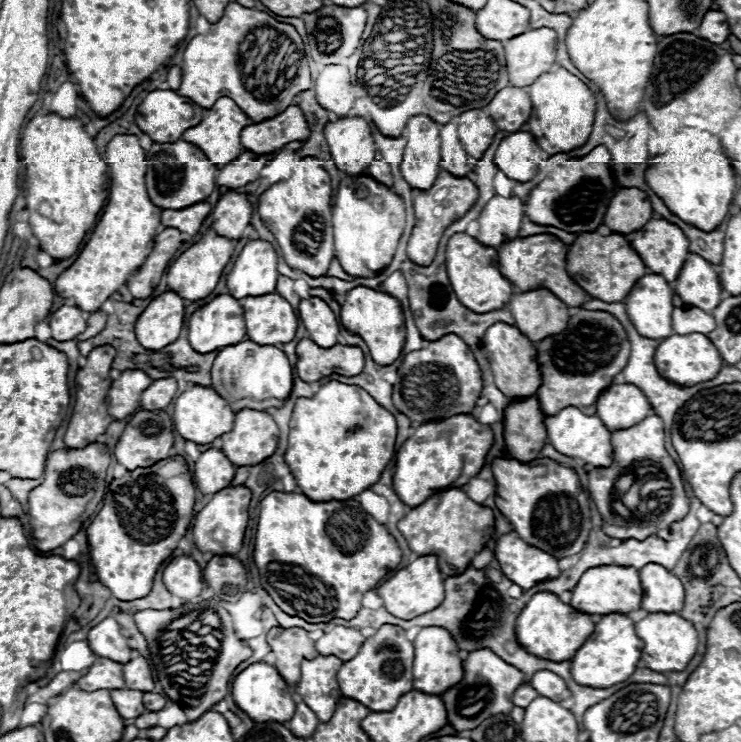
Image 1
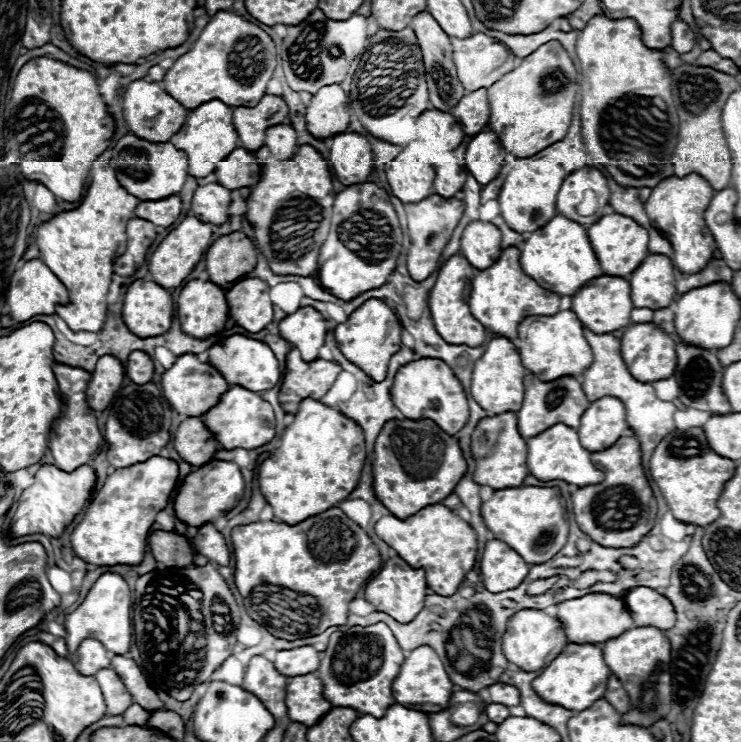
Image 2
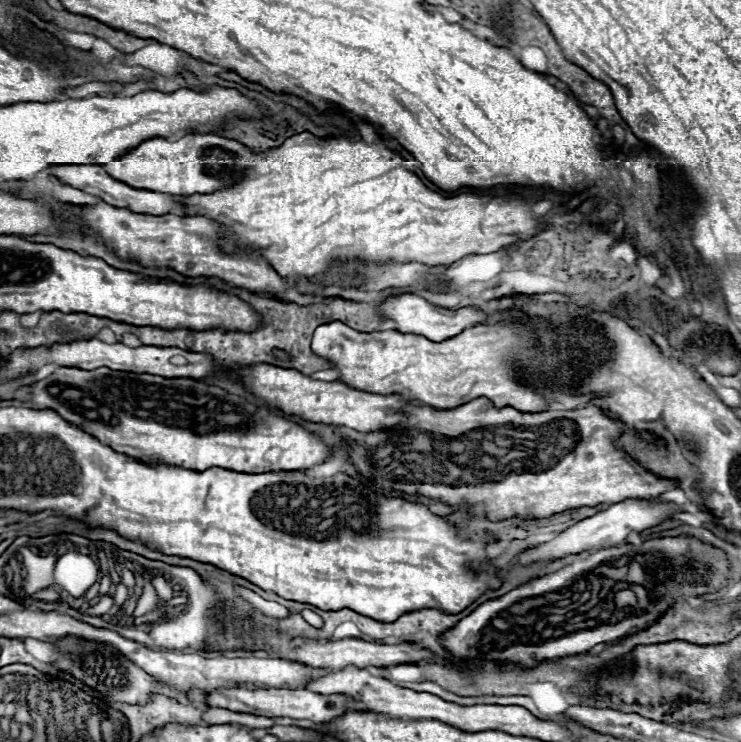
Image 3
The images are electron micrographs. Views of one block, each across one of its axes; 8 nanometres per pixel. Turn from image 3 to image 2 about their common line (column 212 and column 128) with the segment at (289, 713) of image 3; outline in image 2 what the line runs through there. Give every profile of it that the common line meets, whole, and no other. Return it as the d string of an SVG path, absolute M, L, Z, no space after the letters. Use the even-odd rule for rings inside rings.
M102 668L94 674L94 678L100 684L100 690L104 694L104 702L106 702L106 714L108 716L118 716L122 714L128 706L134 704L134 698L130 696L130 692L126 690L126 686L122 684L122 680L118 678L118 674L114 674L114 670L110 668Z

